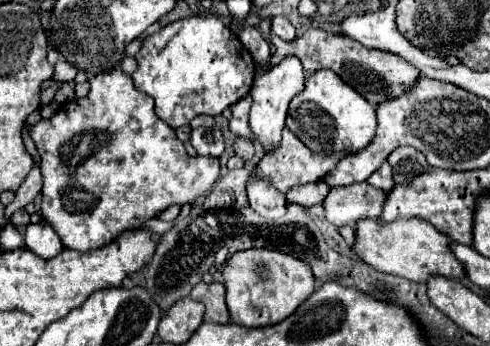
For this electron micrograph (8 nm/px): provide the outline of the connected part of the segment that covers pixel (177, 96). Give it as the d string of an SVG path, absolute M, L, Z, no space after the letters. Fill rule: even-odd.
M190 16L176 20L164 26L160 32L148 36L144 40L142 50L136 54L138 70L132 74L134 86L154 98L154 110L160 120L168 126L178 128L188 124L196 114L218 116L224 108L236 104L250 92L256 64L250 52L242 46L242 42L232 34L232 30L218 16Z

